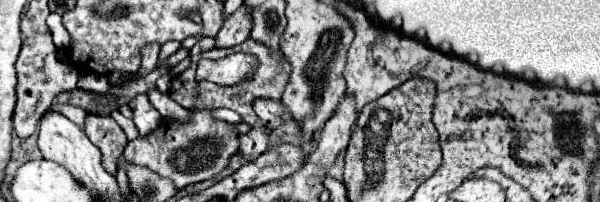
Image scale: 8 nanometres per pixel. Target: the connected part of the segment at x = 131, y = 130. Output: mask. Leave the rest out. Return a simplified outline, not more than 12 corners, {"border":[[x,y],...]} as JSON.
{"border":[[119,110],[111,112],[113,118],[129,140],[139,136],[135,122],[125,118]]}

